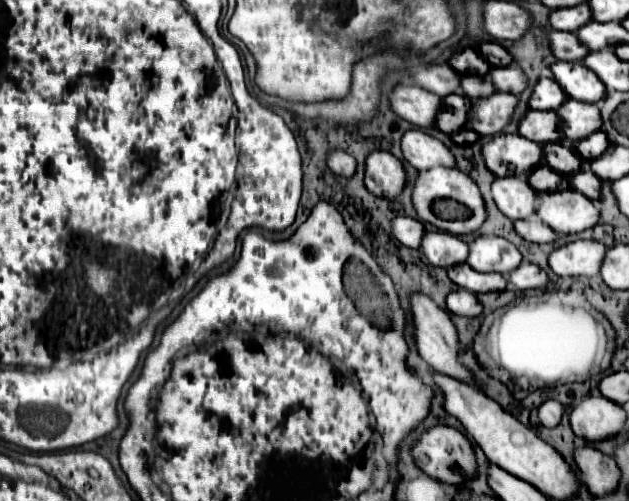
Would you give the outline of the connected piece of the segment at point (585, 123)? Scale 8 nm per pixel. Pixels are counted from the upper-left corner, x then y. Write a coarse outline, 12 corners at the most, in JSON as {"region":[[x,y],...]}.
{"region":[[569,98],[557,114],[575,144],[601,130],[595,104]]}

